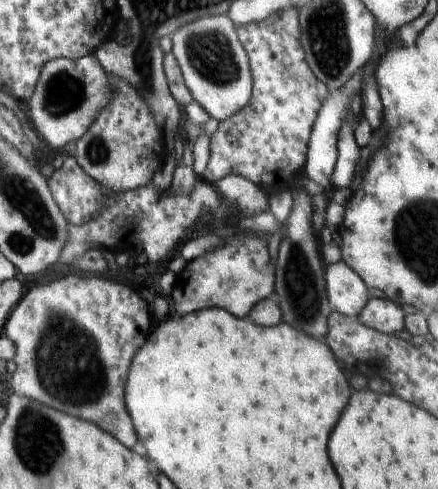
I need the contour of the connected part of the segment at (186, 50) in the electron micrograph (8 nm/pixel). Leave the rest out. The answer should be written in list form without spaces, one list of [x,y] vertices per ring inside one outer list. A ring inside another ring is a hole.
[[[228,16],[197,18],[175,30],[171,42],[171,53],[179,64],[187,90],[209,117],[221,122],[249,104],[253,89],[249,60]]]

